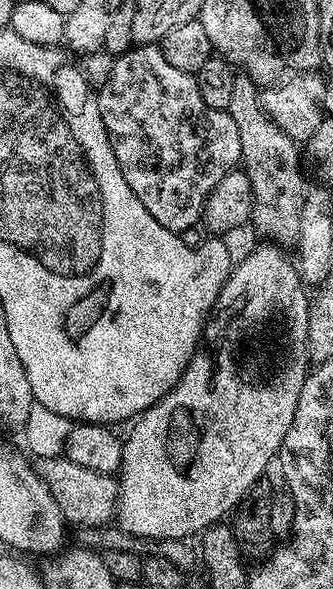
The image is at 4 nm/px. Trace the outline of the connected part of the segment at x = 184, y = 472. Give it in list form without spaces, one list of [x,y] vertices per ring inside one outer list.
[[[262,246],[266,248],[254,248],[242,261],[233,265],[230,276],[224,282],[220,290],[217,302],[202,329],[200,347],[194,357],[188,362],[182,377],[176,382],[176,386],[164,398],[143,412],[133,421],[134,429],[130,437],[125,437],[122,445],[122,466],[116,473],[118,484],[118,500],[116,503],[116,524],[128,534],[138,536],[142,540],[186,540],[190,536],[199,534],[211,528],[212,525],[225,521],[238,507],[238,503],[250,493],[251,486],[257,480],[263,479],[266,467],[270,459],[278,452],[278,447],[286,440],[290,428],[295,427],[294,415],[296,414],[296,402],[300,398],[300,390],[304,386],[308,375],[308,361],[306,350],[306,320],[309,316],[308,292],[302,283],[301,275],[288,257],[284,256],[279,247]]]

